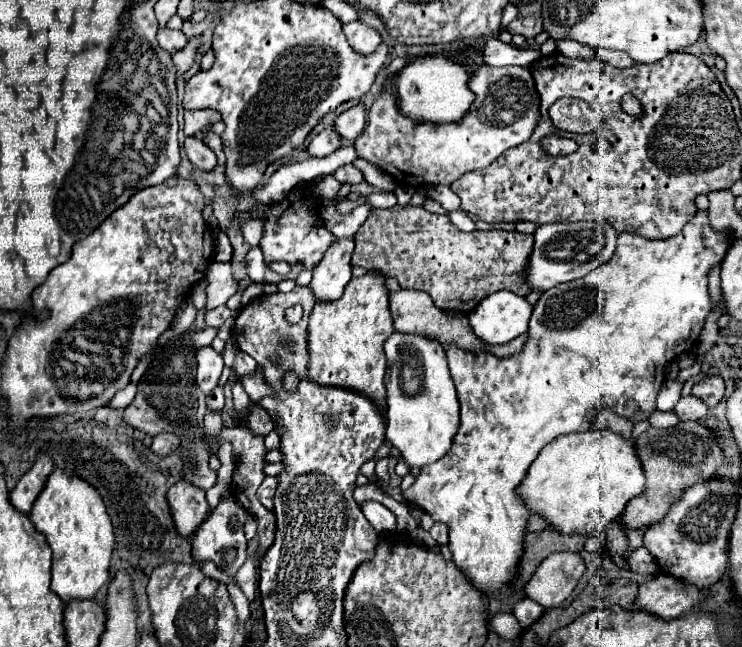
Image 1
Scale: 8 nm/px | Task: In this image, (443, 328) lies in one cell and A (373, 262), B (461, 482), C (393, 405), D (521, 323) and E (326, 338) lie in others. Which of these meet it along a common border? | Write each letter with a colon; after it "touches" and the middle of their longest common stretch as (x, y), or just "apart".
A: touches (433, 301)
B: touches (464, 347)
C: touches (421, 335)
D: touches (473, 331)
E: touches (390, 311)

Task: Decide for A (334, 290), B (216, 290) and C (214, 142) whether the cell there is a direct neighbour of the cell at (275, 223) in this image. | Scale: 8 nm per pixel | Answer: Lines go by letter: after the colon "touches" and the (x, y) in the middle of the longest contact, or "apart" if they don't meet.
A: touches (324, 253)
B: apart
C: apart

